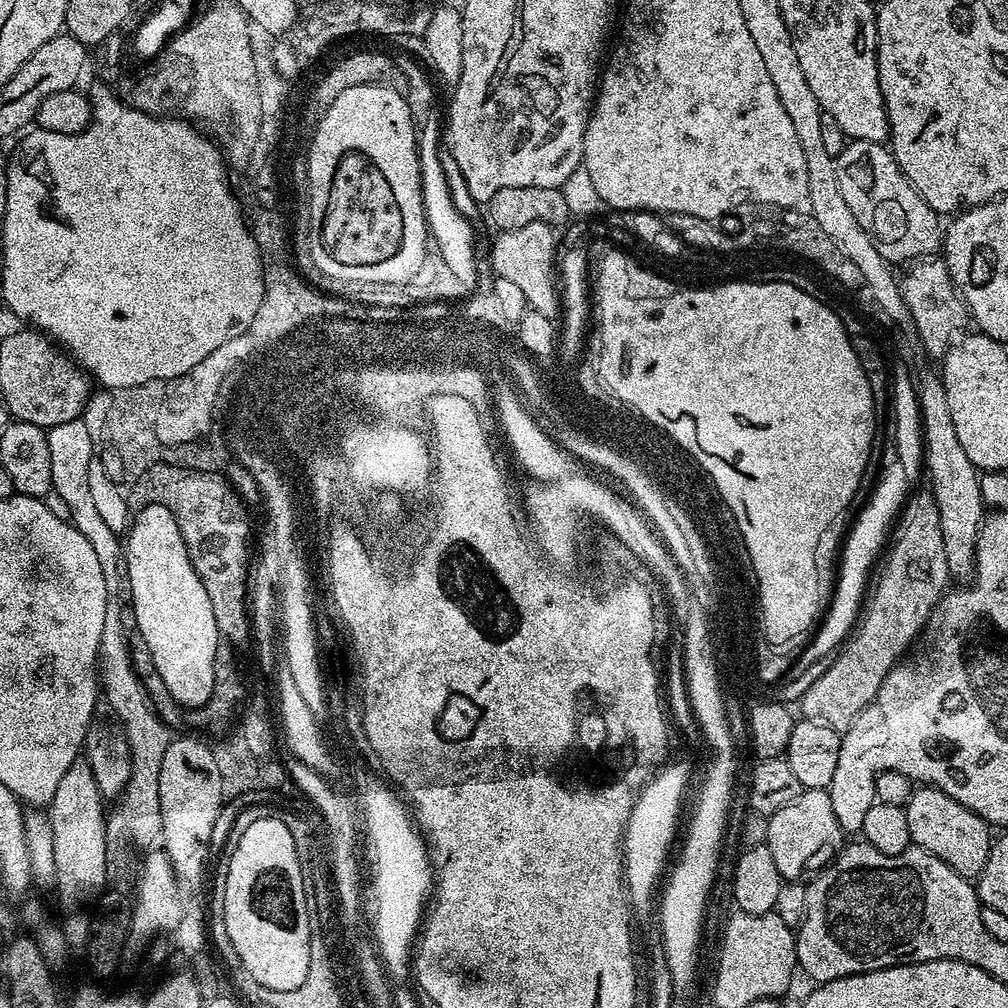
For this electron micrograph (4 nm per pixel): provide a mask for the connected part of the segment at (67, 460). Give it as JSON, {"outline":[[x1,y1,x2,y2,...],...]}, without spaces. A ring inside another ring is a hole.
{"outline":[[81,419,71,420,70,422,62,422,62,426,54,426,47,429,48,441,50,442,50,474,52,475,52,492,55,495,60,495,62,503,68,507,67,515,70,522,75,525,80,533,84,534,91,545,94,546,94,552,98,555,98,562,101,563,103,578,106,583,106,616,120,616,122,619,120,624,124,621,129,621,130,607,132,605,133,587,130,586,130,574,128,572,128,563,124,555,124,548,122,542,120,544,119,535,110,530,106,525,97,507,94,506,93,495,90,494,89,479,87,478,87,470,89,469,90,460,94,456,93,441,90,434,86,431,86,426,83,425]]}

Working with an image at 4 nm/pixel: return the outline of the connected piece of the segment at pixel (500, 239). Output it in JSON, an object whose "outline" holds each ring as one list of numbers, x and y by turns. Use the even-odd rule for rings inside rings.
{"outline":[[532,222,518,230,500,232,492,241,493,270,497,276,510,278,515,291,524,295,523,303,531,311,555,317,562,308,562,296,558,291,558,276,554,265,558,260,558,232,546,222]]}

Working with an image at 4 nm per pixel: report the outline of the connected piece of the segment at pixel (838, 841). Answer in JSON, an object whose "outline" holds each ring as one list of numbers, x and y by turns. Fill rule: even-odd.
{"outline":[[827,788,803,789,800,797,790,802,790,806,782,806,782,810,767,819,767,846,774,857,774,866,778,866,781,881,800,882,815,876,828,867,845,847,846,834,842,826,838,826,838,818,834,818,834,806,830,806]]}

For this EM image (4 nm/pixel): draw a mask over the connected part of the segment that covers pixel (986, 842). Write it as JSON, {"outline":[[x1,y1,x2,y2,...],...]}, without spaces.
{"outline":[[927,786,917,787,903,810,915,847,930,850,930,854,942,858,942,862,946,862,946,866,950,866,958,874,979,878,986,866,986,858,994,839,993,833,988,833,991,832,990,825,981,816,966,810,962,802,954,802,950,794,942,794,942,790]]}

